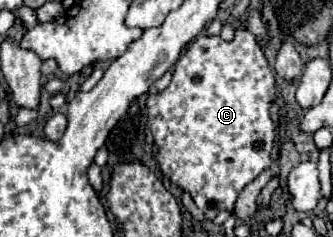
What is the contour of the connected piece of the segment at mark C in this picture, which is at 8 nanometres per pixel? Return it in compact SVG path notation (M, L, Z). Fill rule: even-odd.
M235 30L231 42L221 36L197 36L187 46L185 54L179 56L173 68L171 84L159 94L149 94L149 128L155 144L159 146L159 168L173 184L191 194L207 220L213 220L221 210L233 210L239 192L267 166L271 166L269 156L275 142L275 124L269 108L275 94L275 74L257 38L249 30Z

